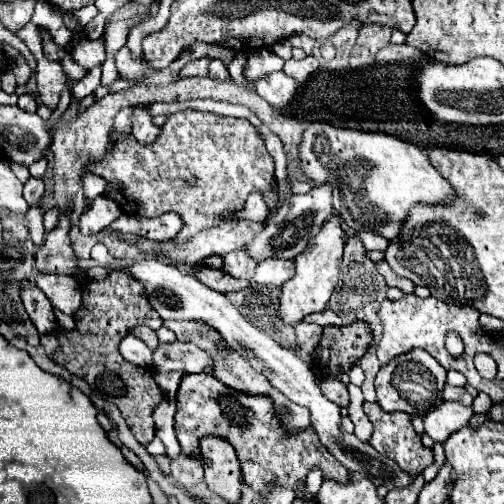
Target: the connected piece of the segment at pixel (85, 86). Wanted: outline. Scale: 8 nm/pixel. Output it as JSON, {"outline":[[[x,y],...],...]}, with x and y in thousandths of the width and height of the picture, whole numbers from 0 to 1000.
{"outline":[[[190,131],[147,169],[141,177],[141,188],[149,200],[161,202],[163,196],[181,187],[198,169],[200,145],[200,131]]]}

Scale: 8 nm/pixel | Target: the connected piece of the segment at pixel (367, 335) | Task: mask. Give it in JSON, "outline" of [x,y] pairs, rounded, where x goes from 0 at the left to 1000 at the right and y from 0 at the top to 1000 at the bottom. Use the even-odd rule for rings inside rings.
{"outline":[[[702,639],[694,647],[647,647],[639,655],[635,690],[655,694],[659,726],[671,726],[675,738],[690,738],[738,679],[738,659],[730,643]]]}

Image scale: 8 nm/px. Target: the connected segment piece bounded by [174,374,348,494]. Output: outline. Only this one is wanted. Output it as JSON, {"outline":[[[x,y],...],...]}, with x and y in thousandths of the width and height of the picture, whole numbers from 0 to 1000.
{"outline":[[[369,742],[353,770],[353,813],[349,813],[349,865],[361,893],[385,909],[397,909],[397,869],[429,861],[460,877],[480,921],[484,952],[516,980],[532,976],[532,956],[548,948],[560,964],[583,968],[623,929],[635,929],[647,948],[671,956],[690,952],[690,933],[675,925],[663,905],[635,881],[619,849],[591,861],[567,865],[563,849],[548,833],[540,794],[532,786],[496,786],[460,778],[437,762],[421,742]]]}

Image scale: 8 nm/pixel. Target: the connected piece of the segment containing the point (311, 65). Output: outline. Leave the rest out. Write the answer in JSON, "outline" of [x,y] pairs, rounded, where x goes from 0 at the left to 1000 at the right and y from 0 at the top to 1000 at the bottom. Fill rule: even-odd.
{"outline":[[[607,111],[603,119],[571,119],[567,131],[563,131],[563,147],[591,159],[591,163],[603,163],[619,143],[631,139],[631,119],[623,111]]]}

